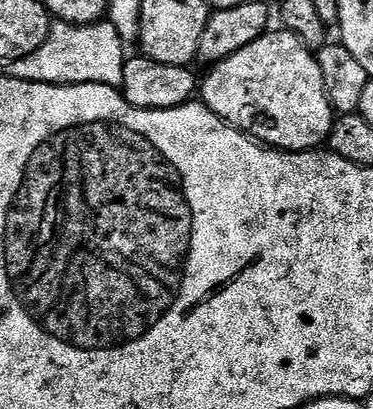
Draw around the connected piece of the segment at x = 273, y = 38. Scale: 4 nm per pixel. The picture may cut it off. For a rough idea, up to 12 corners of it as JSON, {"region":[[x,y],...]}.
{"region":[[267,31],[209,66],[200,101],[271,149],[314,151],[336,114],[317,56]]}

